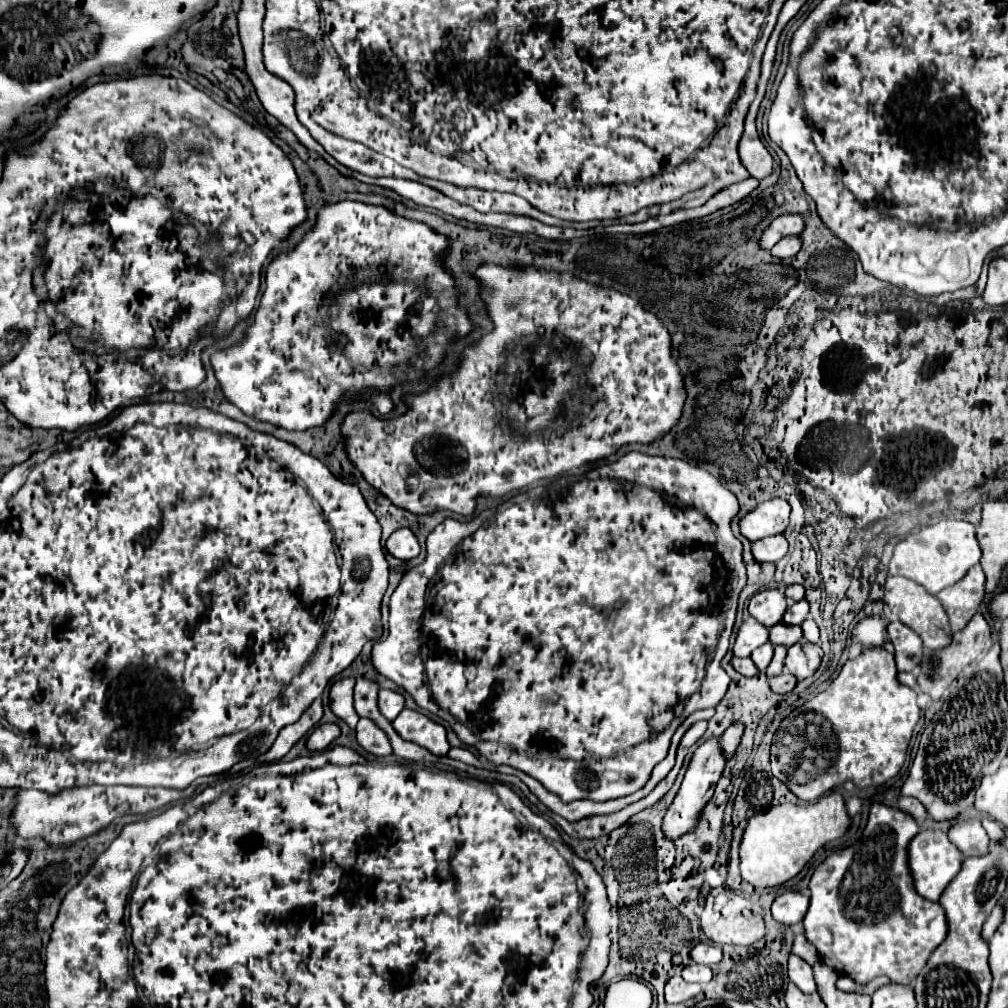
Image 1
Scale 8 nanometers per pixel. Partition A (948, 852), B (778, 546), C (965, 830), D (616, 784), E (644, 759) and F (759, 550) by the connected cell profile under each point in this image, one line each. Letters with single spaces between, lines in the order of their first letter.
A
B F
C
D E

